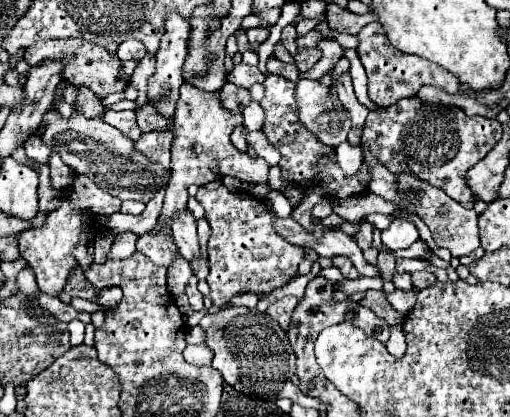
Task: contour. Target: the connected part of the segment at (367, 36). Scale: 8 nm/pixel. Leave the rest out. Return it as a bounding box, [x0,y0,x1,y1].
[357,21,461,107]

